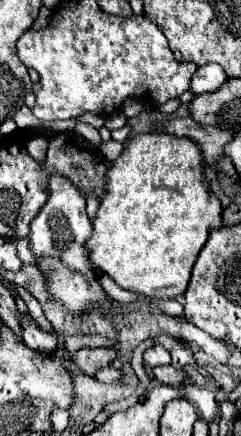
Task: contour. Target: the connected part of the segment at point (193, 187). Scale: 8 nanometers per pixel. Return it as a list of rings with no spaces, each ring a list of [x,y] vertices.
[[[168,132],[134,136],[106,172],[106,196],[92,226],[90,260],[122,288],[148,298],[184,294],[208,232],[222,226],[220,200],[206,188],[200,146]]]

